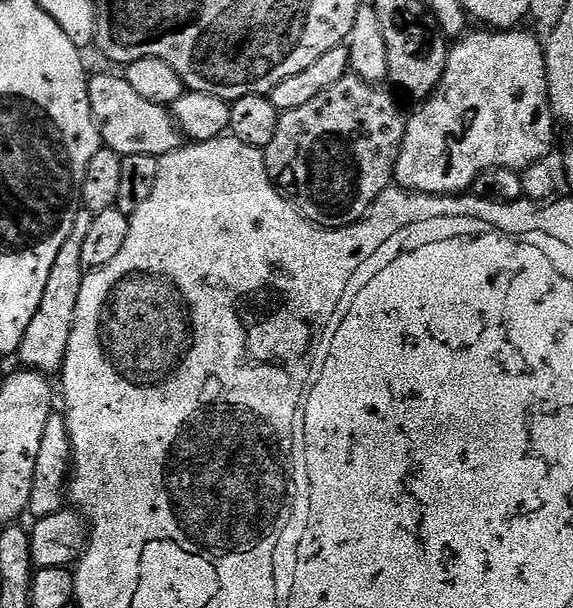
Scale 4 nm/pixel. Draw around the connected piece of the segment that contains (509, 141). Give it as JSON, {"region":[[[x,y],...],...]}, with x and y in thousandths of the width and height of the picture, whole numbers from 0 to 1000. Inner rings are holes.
{"region":[[[908,46],[887,51],[839,51],[846,54],[813,53],[808,64],[799,66],[784,82],[784,95],[773,117],[773,130],[763,140],[754,160],[745,166],[733,168],[728,179],[709,197],[707,220],[703,222],[703,242],[696,248],[693,263],[691,303],[698,309],[712,311],[716,317],[750,317],[761,324],[782,324],[785,321],[805,321],[824,313],[829,294],[836,286],[848,285],[853,278],[899,278],[914,281],[920,275],[949,266],[951,258],[965,245],[965,206],[969,194],[965,189],[965,173],[958,168],[958,132],[951,115],[951,84],[946,69],[935,53],[909,54]]]}

